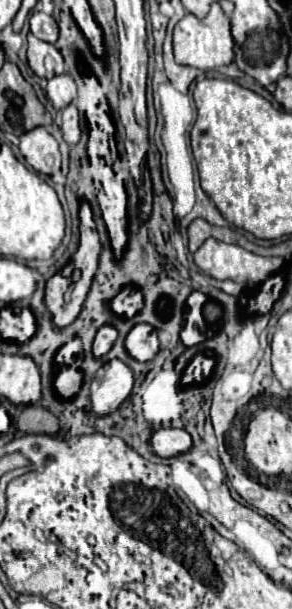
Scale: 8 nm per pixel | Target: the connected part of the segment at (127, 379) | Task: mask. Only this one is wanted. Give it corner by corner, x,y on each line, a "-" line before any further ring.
122,360
106,362
92,380
92,410
100,416
114,412
132,392
132,370

